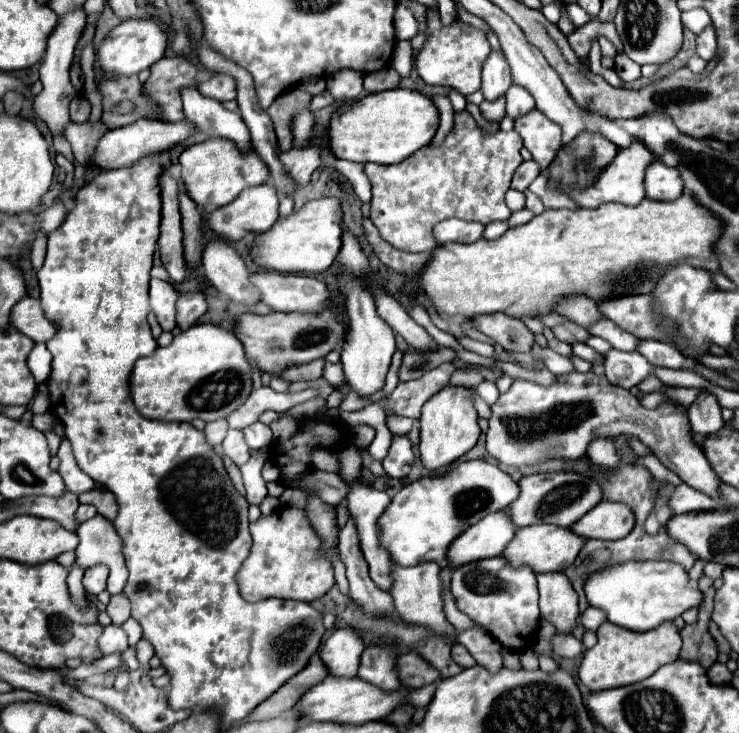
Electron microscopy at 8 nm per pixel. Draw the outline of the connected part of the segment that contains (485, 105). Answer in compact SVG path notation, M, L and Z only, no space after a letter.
M501 96L499 100L493 100L493 102L483 100L479 108L481 108L481 114L483 114L487 120L497 120L497 122L501 122L501 118L505 116L505 96Z

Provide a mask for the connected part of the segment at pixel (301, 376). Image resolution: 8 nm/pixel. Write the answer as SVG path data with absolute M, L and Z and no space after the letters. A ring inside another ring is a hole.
M323 358L309 362L309 364L303 364L303 366L289 366L281 374L281 378L287 378L291 382L295 382L295 380L317 380L323 376L323 366L325 366Z

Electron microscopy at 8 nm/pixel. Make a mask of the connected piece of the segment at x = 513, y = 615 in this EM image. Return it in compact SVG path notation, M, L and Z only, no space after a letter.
M487 558L461 566L451 576L451 594L457 608L481 624L505 648L521 652L533 644L539 630L539 592L531 568L513 570L503 558Z

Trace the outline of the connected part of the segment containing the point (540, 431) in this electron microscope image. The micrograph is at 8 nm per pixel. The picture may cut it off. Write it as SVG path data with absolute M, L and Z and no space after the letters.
M593 372L557 376L557 382L547 388L527 380L515 380L509 392L501 394L491 406L493 414L489 418L487 452L503 464L525 466L553 458L553 450L557 458L579 458L585 454L587 444L597 436L633 434L685 484L717 500L721 480L711 470L699 444L693 442L687 408L667 398L657 408L647 409L629 392L609 384L605 376Z

